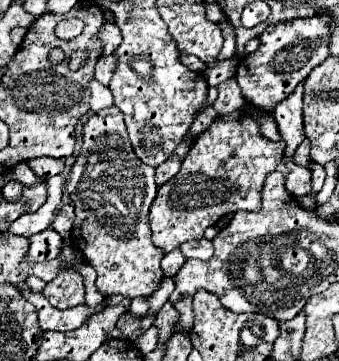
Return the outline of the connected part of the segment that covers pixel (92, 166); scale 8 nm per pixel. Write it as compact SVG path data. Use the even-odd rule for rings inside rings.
M108 106L104 110L98 110L88 118L82 130L82 150L72 166L84 166L84 168L70 168L70 174L76 174L76 178L66 180L66 190L70 194L70 200L76 208L76 220L72 226L72 244L82 252L84 260L96 270L96 288L102 296L122 294L122 296L150 296L160 280L160 260L164 252L160 252L152 240L150 240L150 226L148 226L148 210L156 198L156 184L154 184L154 170L140 160L136 160L136 154L132 152L124 116L116 106Z

